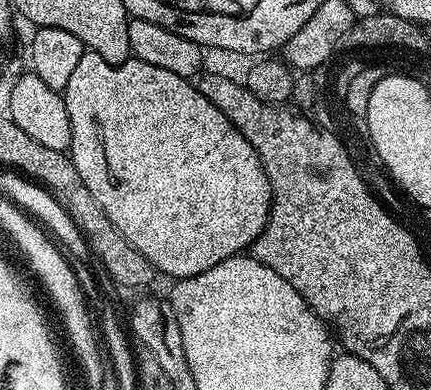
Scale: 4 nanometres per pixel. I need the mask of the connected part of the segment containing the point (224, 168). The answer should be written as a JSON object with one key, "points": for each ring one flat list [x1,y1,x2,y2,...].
{"points":[[86,50,80,56,76,69,72,71,64,97,72,124,72,140,68,153,72,164,76,164,76,172,80,172,80,180,84,180,88,192,96,196,96,204,104,208,108,220,112,220,124,240,128,240,128,244,132,244,132,248,136,248,136,252,140,252,140,256,144,256,144,260,148,260,159,275,167,274,170,280,177,280,208,272,208,268,216,268,216,264,249,251,250,245,260,237,270,220,270,181,264,172,260,156,252,148,252,144,248,144,248,140,244,140,242,133,230,123,228,116,224,116,224,112,220,112,220,108,216,108,216,104,212,104,208,96,201,94,191,79,175,76,165,68,156,68,153,64,144,64,133,56,119,66,113,66,94,50]]}

